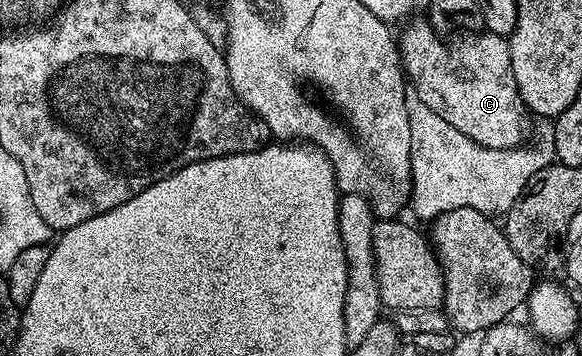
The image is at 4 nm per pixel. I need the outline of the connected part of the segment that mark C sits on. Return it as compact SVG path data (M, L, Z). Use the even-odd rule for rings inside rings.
M427 19L416 20L404 33L399 33L398 47L400 64L411 91L449 128L469 136L478 144L488 148L510 148L521 143L520 95L514 82L514 70L510 66L508 41L503 36L487 30L476 30L464 34L461 40L452 40L447 44L445 37L437 33Z

